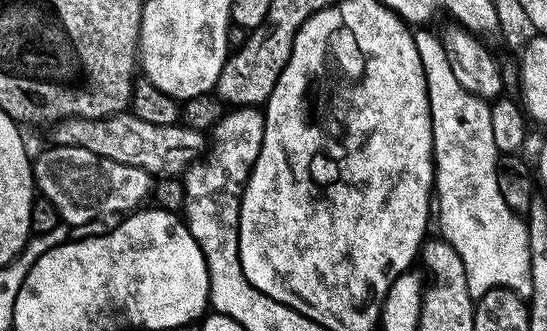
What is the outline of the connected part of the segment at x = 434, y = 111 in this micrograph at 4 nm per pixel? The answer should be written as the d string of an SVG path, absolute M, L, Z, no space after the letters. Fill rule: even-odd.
M420 30L415 37L430 98L432 153L436 163L434 196L438 201L438 220L440 216L443 239L458 250L458 258L462 258L466 266L466 282L473 298L479 298L491 288L509 288L522 297L531 297L527 223L512 212L510 206L506 206L502 190L495 186L476 188L476 180L492 182L496 179L498 153L489 101L462 90L439 35L427 36L424 30Z

